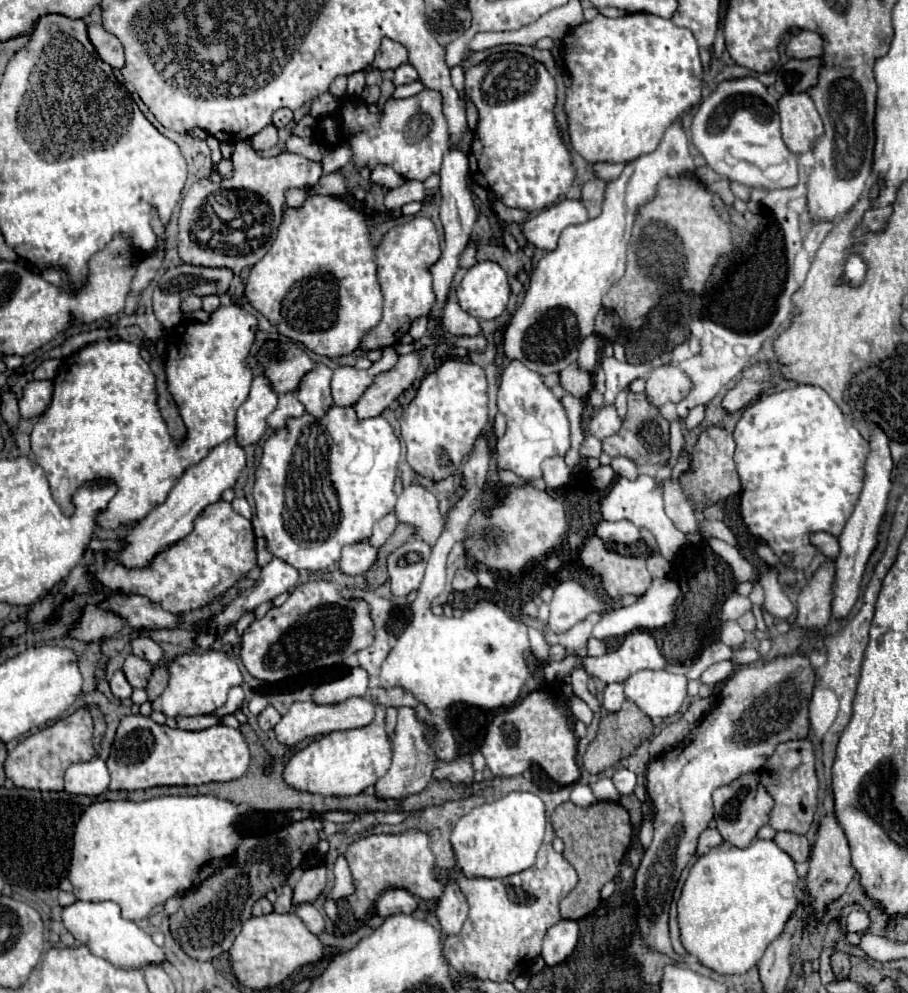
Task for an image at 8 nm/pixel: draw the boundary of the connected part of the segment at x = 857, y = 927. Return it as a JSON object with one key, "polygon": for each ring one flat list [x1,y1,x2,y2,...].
{"polygon":[[850,912,846,922,848,922,848,932,862,932,864,928,868,928,868,920,864,912]]}

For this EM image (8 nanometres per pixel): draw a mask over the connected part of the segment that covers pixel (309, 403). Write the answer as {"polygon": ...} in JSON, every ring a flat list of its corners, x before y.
{"polygon":[[316,364,316,368,302,378,298,390,298,400,304,404,306,412,318,420,326,414,326,408,334,404,330,396,330,378,332,370,324,364]]}

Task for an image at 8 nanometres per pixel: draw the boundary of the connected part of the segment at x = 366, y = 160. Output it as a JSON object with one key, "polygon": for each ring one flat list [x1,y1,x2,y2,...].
{"polygon":[[428,88,404,100,390,98,384,104,384,110,378,114,370,114,362,100,344,100,334,122,346,126,346,138,352,142,354,150,352,160,358,164,358,168,362,168,364,164,368,164,370,168,378,164,390,164,402,178,420,182,440,172,442,158,446,152,468,152,474,138,474,132,468,130,462,138,462,144,454,144,450,140,450,130,442,112,442,94]]}

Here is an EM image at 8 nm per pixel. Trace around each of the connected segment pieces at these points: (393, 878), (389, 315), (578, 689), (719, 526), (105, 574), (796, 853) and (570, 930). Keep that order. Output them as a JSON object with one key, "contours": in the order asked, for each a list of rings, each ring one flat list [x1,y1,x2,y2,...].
{"contours":[[[408,830,398,836,368,836,362,838,354,844,348,846,346,850,346,860,356,884,356,892,348,896,348,902,356,914,356,898,360,902,370,902,372,896,380,894,386,888,392,886,402,886,414,896,422,900,430,898,440,898,444,884,436,880,434,876,434,854,430,852,430,842,428,834,418,832,418,830]],[[418,216,408,224,392,228,382,238,382,244,376,248,376,262,378,262,378,282,384,294,384,316,380,324,364,336,362,340,364,348,374,350,398,344,400,338,410,330,414,320,428,316,434,304,430,266,438,258,440,258,440,236,432,220,428,218]],[[574,670,572,676,570,676,570,680,572,680,572,690,574,690,574,694,576,694,578,698,582,698,594,712,598,712,600,702,598,702,596,696,592,696,592,694,588,692,588,678,590,678,590,676,588,676,584,670]],[[704,522,704,530,700,530,700,534,708,534,708,536,714,536,714,538,720,538,728,544,732,544,734,548,738,548,738,538,736,538,736,532,730,530,724,522]],[[220,500,210,504,194,522,194,530,182,538,174,548,158,554,150,568,146,570,126,570,110,560,104,560,104,552,118,548,120,542,94,540,86,550,84,560,96,570,98,580,108,590,124,590,132,594,142,594,164,610,180,614,190,610,200,610,214,600,222,598,232,586,248,576,256,562,256,536,252,522,232,510,232,504]],[[778,832,774,842,788,852,796,862,806,862,810,856,810,842,806,836,802,834,794,834,794,832]],[[560,920,544,936,542,958,548,966,564,962,578,942,578,924,574,920]]]}

